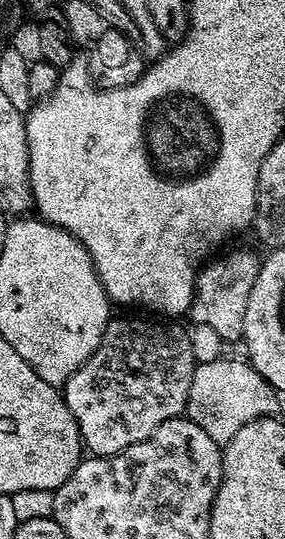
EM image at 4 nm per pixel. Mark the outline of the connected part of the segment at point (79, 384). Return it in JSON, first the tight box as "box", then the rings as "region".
{"box":[62,316,198,456],"region":[[[119,316],[113,317],[111,321],[109,321],[108,327],[106,328],[106,332],[102,336],[102,344],[98,344],[98,348],[93,352],[92,355],[88,357],[86,360],[86,364],[82,364],[76,372],[74,372],[74,376],[70,376],[70,380],[64,383],[62,387],[62,393],[64,395],[64,402],[70,408],[70,412],[74,416],[74,420],[78,424],[78,428],[80,429],[80,440],[83,446],[83,449],[87,451],[89,455],[92,456],[107,456],[109,454],[117,454],[118,452],[122,452],[126,448],[130,448],[134,444],[138,444],[142,440],[146,440],[149,438],[154,432],[154,428],[158,428],[158,424],[162,424],[166,420],[170,420],[171,418],[181,417],[188,409],[188,393],[190,392],[190,380],[194,380],[194,372],[196,371],[196,367],[198,365],[198,357],[196,358],[196,354],[192,351],[192,342],[188,339],[188,334],[183,330],[182,327],[176,326],[180,324],[173,324],[168,320],[152,320],[156,322],[147,322],[144,318],[119,318]]]}

